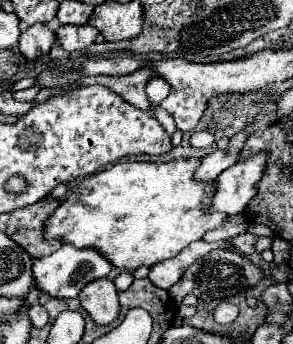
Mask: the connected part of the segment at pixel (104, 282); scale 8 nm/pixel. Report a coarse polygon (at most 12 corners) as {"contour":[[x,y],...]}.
{"contour":[[110,279],[88,283],[78,295],[98,325],[118,313],[118,291]]}

